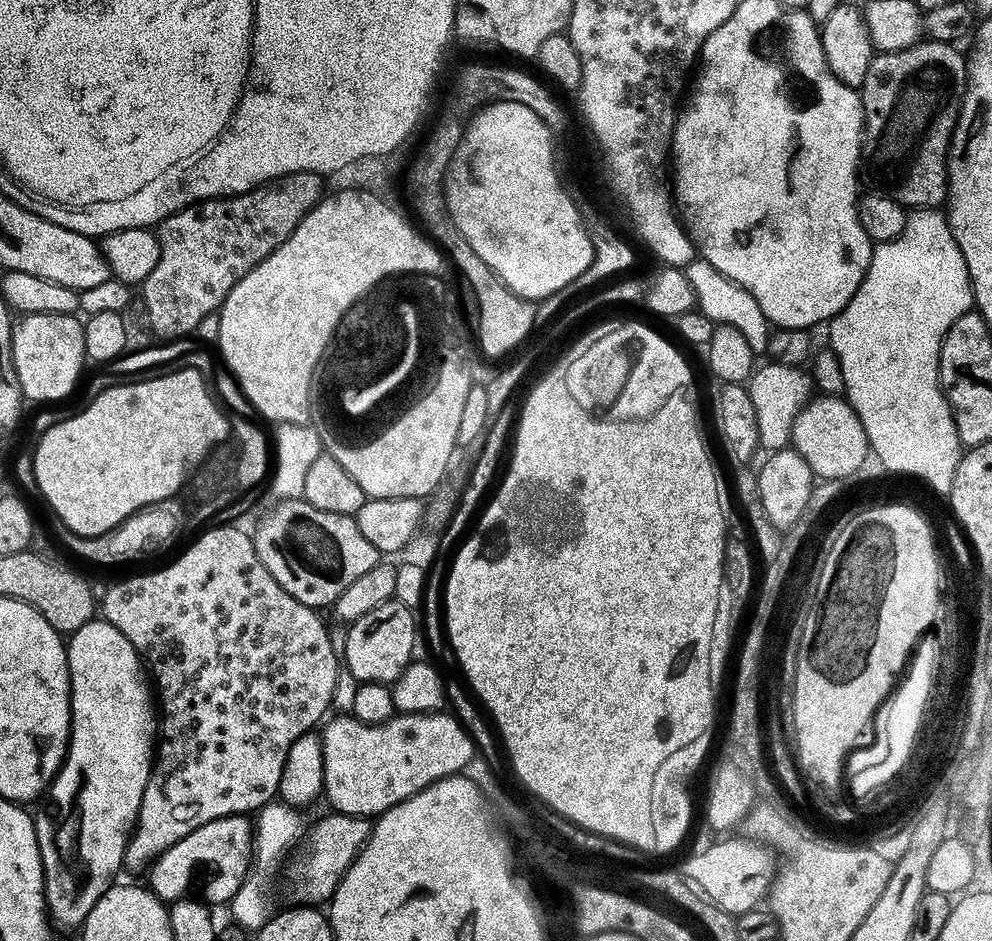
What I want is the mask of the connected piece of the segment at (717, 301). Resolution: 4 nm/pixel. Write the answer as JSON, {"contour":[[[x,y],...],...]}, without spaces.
{"contour":[[[694,258],[689,264],[683,265],[682,271],[692,287],[694,304],[699,312],[706,314],[713,325],[734,326],[734,330],[738,330],[738,334],[746,338],[752,353],[767,353],[774,328],[768,323],[766,314],[762,314],[762,306],[754,302],[754,294],[750,294],[750,290],[738,286],[730,278],[726,278],[726,274],[714,270],[714,266],[710,266],[710,262],[703,258]]]}

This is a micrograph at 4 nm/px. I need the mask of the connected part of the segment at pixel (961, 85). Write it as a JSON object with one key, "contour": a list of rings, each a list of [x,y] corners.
{"contour":[[[927,39],[906,50],[873,55],[870,70],[866,70],[864,87],[859,89],[871,151],[872,148],[876,151],[876,160],[888,179],[887,187],[905,205],[940,206],[944,199],[949,199],[948,147],[952,144],[952,135],[958,132],[960,108],[964,105],[970,71],[969,61],[960,51],[957,45]]]}

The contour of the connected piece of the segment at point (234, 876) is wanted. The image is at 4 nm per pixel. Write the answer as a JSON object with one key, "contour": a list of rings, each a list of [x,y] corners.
{"contour":[[[247,815],[223,816],[208,822],[176,842],[149,867],[148,886],[153,893],[165,902],[183,899],[194,873],[200,872],[202,886],[201,899],[209,905],[231,903],[238,890],[247,880],[254,860],[254,826]]]}

